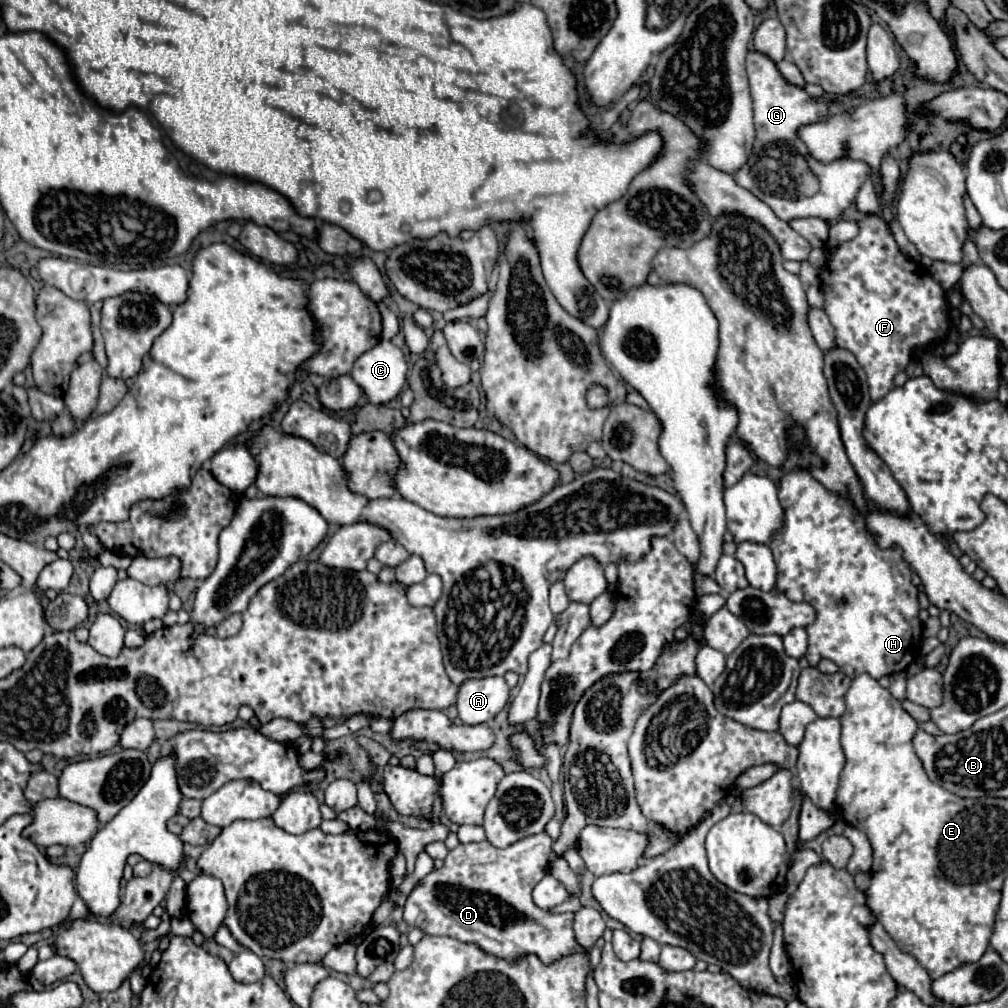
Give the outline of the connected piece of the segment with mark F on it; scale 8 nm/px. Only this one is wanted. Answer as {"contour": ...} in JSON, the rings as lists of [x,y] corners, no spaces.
{"contour":[[[864,216],[858,226],[858,236],[840,244],[830,256],[828,264],[822,268],[820,288],[824,292],[824,312],[836,328],[836,344],[850,350],[858,364],[864,368],[868,376],[870,398],[874,402],[892,390],[892,378],[908,366],[916,348],[930,348],[938,342],[944,342],[950,328],[950,308],[942,286],[928,274],[922,264],[912,262],[900,252],[888,224],[880,216]]]}

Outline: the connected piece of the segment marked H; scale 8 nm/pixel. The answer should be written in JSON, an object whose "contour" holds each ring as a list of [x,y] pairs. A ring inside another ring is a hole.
{"contour":[[[806,470],[786,472],[782,476],[778,496],[784,508],[784,526],[770,542],[770,550],[778,566],[776,588],[786,598],[794,602],[808,602],[816,610],[814,624],[806,626],[806,660],[810,666],[818,666],[820,660],[828,658],[850,678],[866,672],[876,680],[906,670],[920,654],[922,622],[918,618],[918,588],[912,584],[912,570],[904,560],[902,550],[898,546],[880,548],[862,516],[858,516],[844,498],[816,482]]]}

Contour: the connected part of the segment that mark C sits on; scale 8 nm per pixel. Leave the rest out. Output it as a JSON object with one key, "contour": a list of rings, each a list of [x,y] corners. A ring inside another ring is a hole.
{"contour":[[[380,340],[354,362],[352,380],[360,386],[370,404],[386,404],[402,392],[406,368],[402,350],[388,340]]]}

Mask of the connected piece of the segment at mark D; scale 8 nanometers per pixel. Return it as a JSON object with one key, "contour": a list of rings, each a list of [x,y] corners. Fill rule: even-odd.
{"contour":[[[546,832],[528,836],[526,840],[518,840],[508,848],[494,848],[488,840],[460,844],[456,850],[448,852],[448,856],[444,858],[444,866],[440,870],[432,870],[416,882],[414,890],[406,898],[402,918],[408,926],[416,926],[426,934],[450,936],[460,942],[472,942],[478,944],[484,952],[490,952],[504,960],[516,960],[532,952],[542,962],[550,964],[566,954],[582,950],[572,930],[574,914],[550,914],[548,910],[540,910],[532,900],[532,888],[542,880],[542,876],[546,876],[550,868],[550,854],[552,840]]]}

